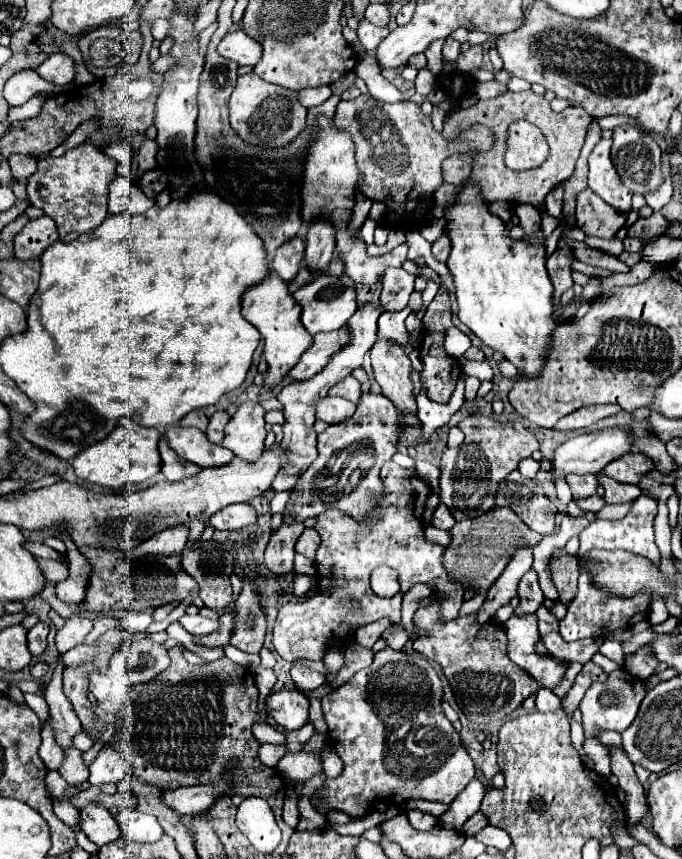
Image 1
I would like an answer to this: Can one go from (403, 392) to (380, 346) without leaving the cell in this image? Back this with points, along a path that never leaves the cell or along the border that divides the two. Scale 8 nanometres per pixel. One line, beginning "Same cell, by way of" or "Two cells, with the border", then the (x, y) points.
Same cell, by way of (396, 378)

